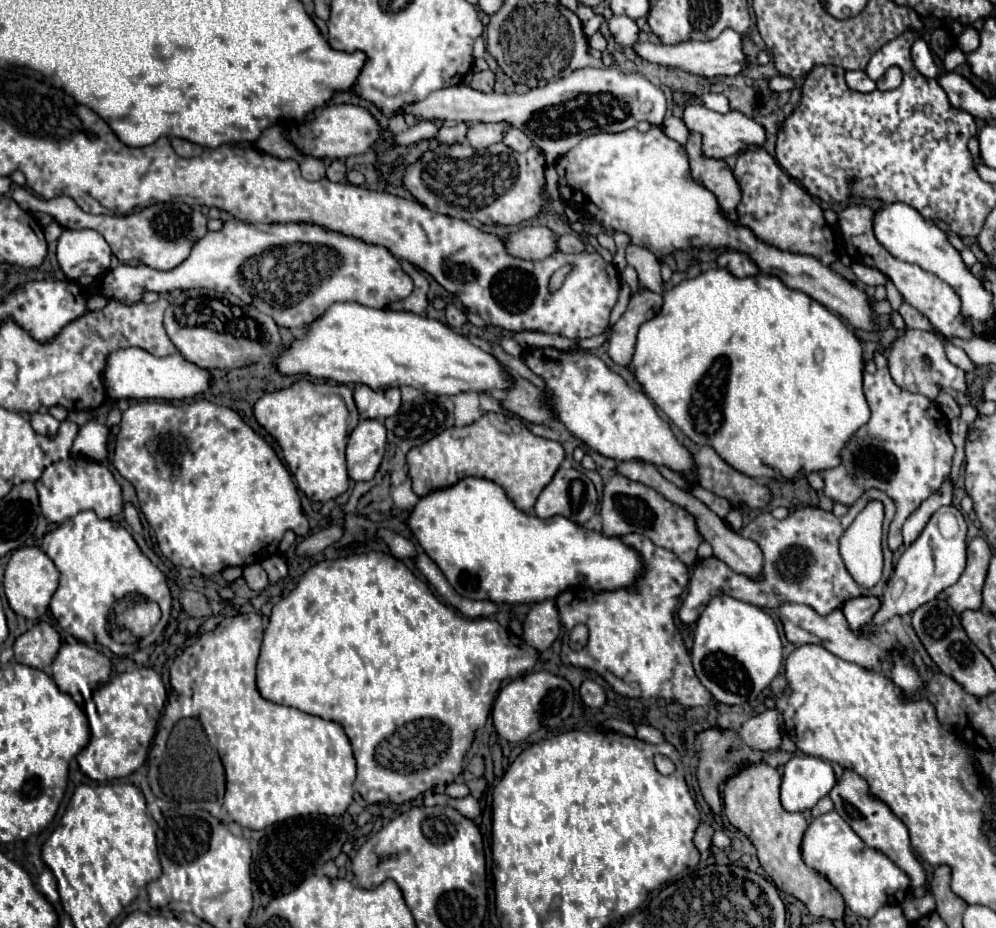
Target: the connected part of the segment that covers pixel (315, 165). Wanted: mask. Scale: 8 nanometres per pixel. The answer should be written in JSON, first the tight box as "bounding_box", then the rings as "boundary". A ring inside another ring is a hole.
{"bounding_box":[300,157,326,181],"boundary":[[[304,157],[304,161],[300,163],[300,169],[302,169],[302,175],[308,181],[318,181],[318,179],[324,179],[326,177],[326,171],[324,171],[322,161],[316,159],[316,157]]]}

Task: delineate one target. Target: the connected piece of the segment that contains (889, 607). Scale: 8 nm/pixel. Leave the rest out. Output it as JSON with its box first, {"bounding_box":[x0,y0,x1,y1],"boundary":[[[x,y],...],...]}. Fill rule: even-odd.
{"bounding_box":[874,507,966,625],"boundary":[[[942,507],[938,509],[928,525],[924,527],[924,531],[918,535],[916,541],[912,541],[906,551],[902,553],[902,557],[898,559],[896,563],[896,569],[894,569],[894,575],[892,575],[892,581],[898,581],[902,579],[906,583],[904,591],[900,593],[900,597],[894,597],[892,599],[892,587],[888,587],[888,591],[884,593],[884,601],[882,601],[882,607],[880,611],[876,613],[874,617],[874,623],[876,625],[882,625],[886,619],[890,619],[892,615],[906,615],[906,613],[912,613],[914,609],[918,609],[920,605],[932,601],[938,593],[942,593],[946,587],[954,585],[958,581],[958,577],[962,575],[962,571],[966,569],[966,523],[964,523],[964,517],[962,513],[956,509],[956,507]],[[942,513],[954,513],[958,523],[960,523],[960,531],[952,537],[952,539],[946,539],[940,535],[938,531],[938,517]]]}

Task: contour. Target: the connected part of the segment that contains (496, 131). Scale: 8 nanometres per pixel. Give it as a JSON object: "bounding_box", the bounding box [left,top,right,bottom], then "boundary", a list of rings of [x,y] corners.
{"bounding_box":[466,123,506,149],"boundary":[[[472,123],[468,127],[466,139],[474,149],[484,149],[494,143],[500,143],[506,129],[506,123]]]}

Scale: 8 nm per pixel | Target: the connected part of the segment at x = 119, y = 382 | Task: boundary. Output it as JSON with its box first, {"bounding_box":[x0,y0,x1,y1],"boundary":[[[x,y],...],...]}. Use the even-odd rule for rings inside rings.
{"bounding_box":[102,347,210,401],"boundary":[[[126,347],[108,353],[102,381],[108,397],[114,401],[122,401],[122,399],[180,401],[206,391],[210,385],[210,373],[206,369],[196,367],[194,363],[188,363],[180,353],[168,357],[154,357],[140,347]]]}

